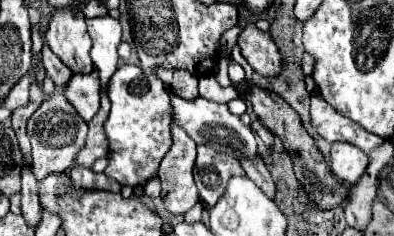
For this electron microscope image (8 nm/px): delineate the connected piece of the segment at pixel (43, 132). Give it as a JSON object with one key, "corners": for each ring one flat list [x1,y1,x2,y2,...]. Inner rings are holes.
{"corners":[[60,90,52,92,48,100,42,102,42,106,32,114,28,122,28,138,32,142,32,160,34,160,34,176,38,182,42,182,50,174,62,174,72,166,72,160,76,158,76,152,84,146,84,136,88,134,86,122,78,116,78,112,70,106,70,102,64,98]]}

